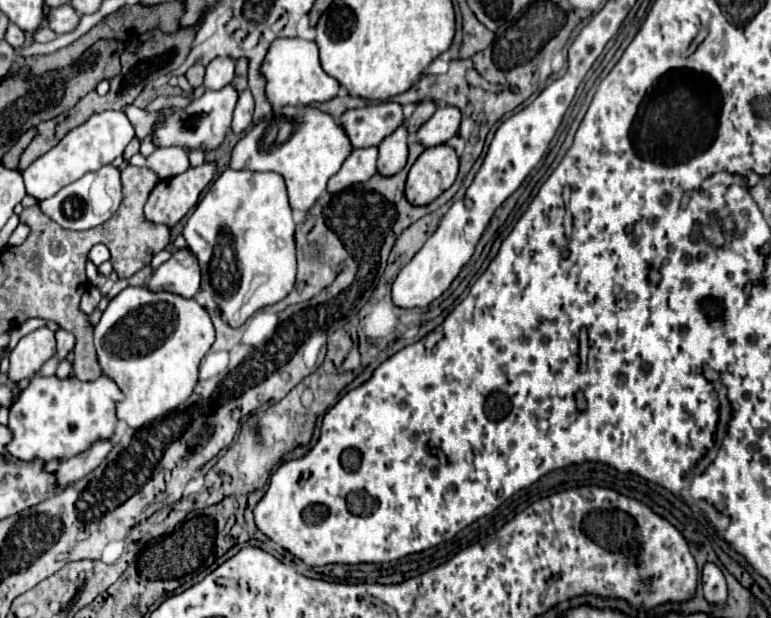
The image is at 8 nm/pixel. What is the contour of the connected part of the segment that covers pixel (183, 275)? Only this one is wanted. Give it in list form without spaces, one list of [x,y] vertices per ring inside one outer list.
[[[180,249],[170,261],[162,263],[148,279],[148,289],[168,291],[182,297],[194,297],[200,289],[198,259],[190,249]]]

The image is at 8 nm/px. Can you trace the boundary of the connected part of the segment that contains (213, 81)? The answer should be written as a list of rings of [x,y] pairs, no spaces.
[[[216,57],[214,61],[210,61],[204,79],[206,89],[222,89],[230,85],[234,79],[234,65],[236,61],[232,57]]]

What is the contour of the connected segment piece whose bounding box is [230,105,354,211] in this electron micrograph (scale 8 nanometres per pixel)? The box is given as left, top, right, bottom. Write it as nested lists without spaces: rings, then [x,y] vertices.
[[[286,105],[280,115],[262,119],[236,143],[230,167],[280,173],[286,179],[290,207],[308,211],[326,191],[328,179],[338,173],[352,149],[350,137],[346,137],[336,117],[312,105]]]

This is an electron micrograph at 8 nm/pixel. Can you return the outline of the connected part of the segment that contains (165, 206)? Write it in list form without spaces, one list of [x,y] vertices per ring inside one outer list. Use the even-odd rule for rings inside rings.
[[[206,161],[198,167],[190,167],[188,171],[160,181],[148,197],[144,207],[144,215],[148,221],[156,225],[174,227],[200,199],[200,193],[208,187],[208,183],[216,175],[216,163]]]

